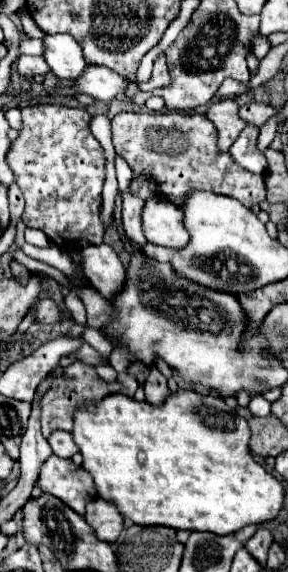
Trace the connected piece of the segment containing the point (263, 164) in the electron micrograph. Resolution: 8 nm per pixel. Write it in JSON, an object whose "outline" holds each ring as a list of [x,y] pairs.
{"outline":[[[251,124],[245,126],[245,130],[235,140],[235,144],[231,146],[229,152],[235,158],[235,162],[239,162],[245,170],[255,172],[255,174],[263,174],[267,170],[267,160],[257,150],[257,136],[259,136],[257,126],[251,126]]]}

